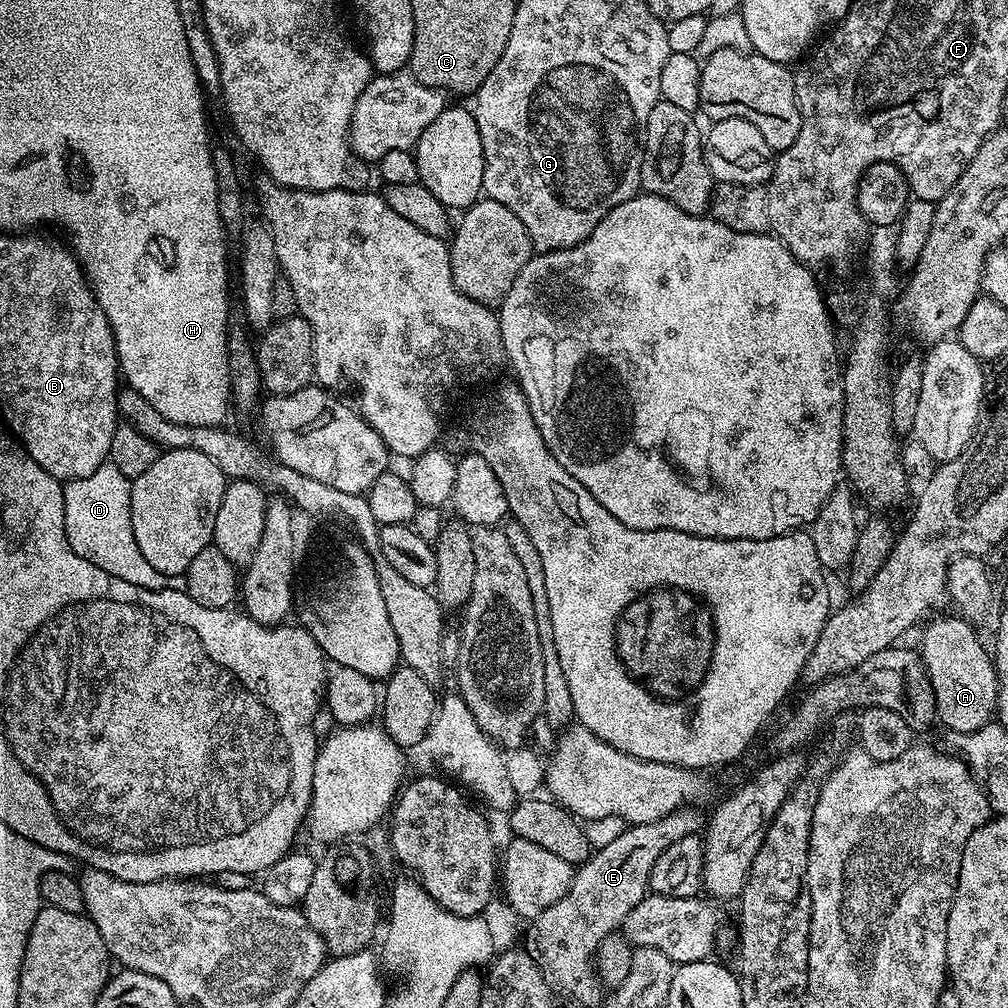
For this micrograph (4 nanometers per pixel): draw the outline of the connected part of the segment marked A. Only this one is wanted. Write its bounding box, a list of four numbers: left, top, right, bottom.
[918,614,996,733]

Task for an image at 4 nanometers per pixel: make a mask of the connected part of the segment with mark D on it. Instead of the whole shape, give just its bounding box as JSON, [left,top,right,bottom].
[64,462,186,592]

